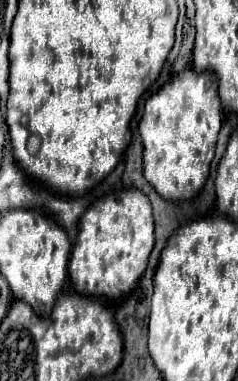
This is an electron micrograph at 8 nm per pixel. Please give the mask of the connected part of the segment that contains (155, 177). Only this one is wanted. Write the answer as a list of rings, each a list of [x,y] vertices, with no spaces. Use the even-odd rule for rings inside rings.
[[[186,69],[146,101],[138,125],[144,143],[144,177],[162,199],[184,201],[202,191],[210,173],[222,117],[218,79],[210,71],[198,75]]]

